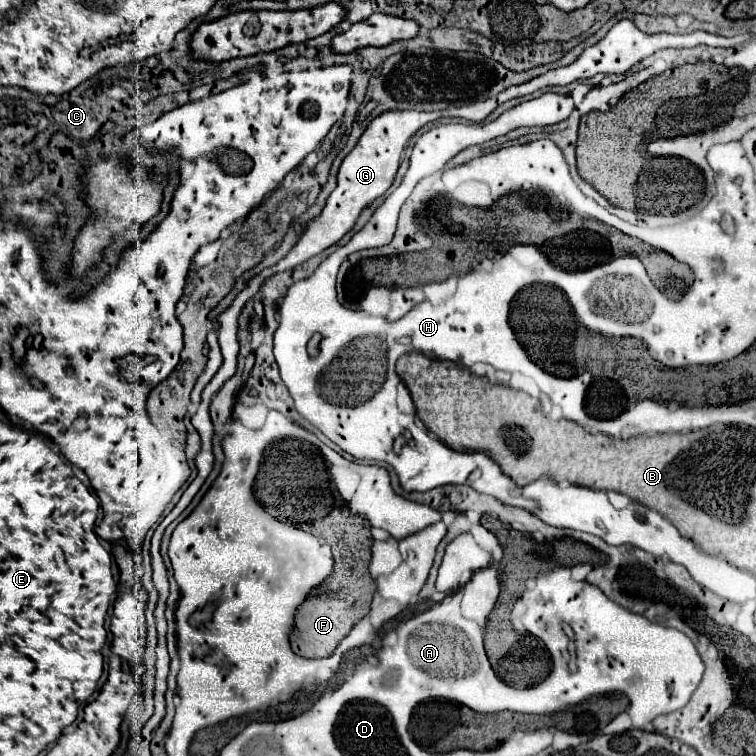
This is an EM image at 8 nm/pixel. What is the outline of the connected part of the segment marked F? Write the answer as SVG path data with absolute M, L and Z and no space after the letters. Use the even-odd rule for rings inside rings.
M344 512L344 516L338 516L338 520L334 520L334 516L328 514L316 522L302 522L302 524L314 526L306 530L332 544L334 570L328 576L328 580L322 582L314 590L314 594L306 596L306 600L296 610L296 616L294 616L296 628L292 628L290 632L290 644L298 656L324 658L324 656L330 656L340 644L340 640L352 630L352 626L370 612L372 596L376 592L376 582L368 572L372 534L370 534L370 524L366 526L364 518L352 516L350 512Z

